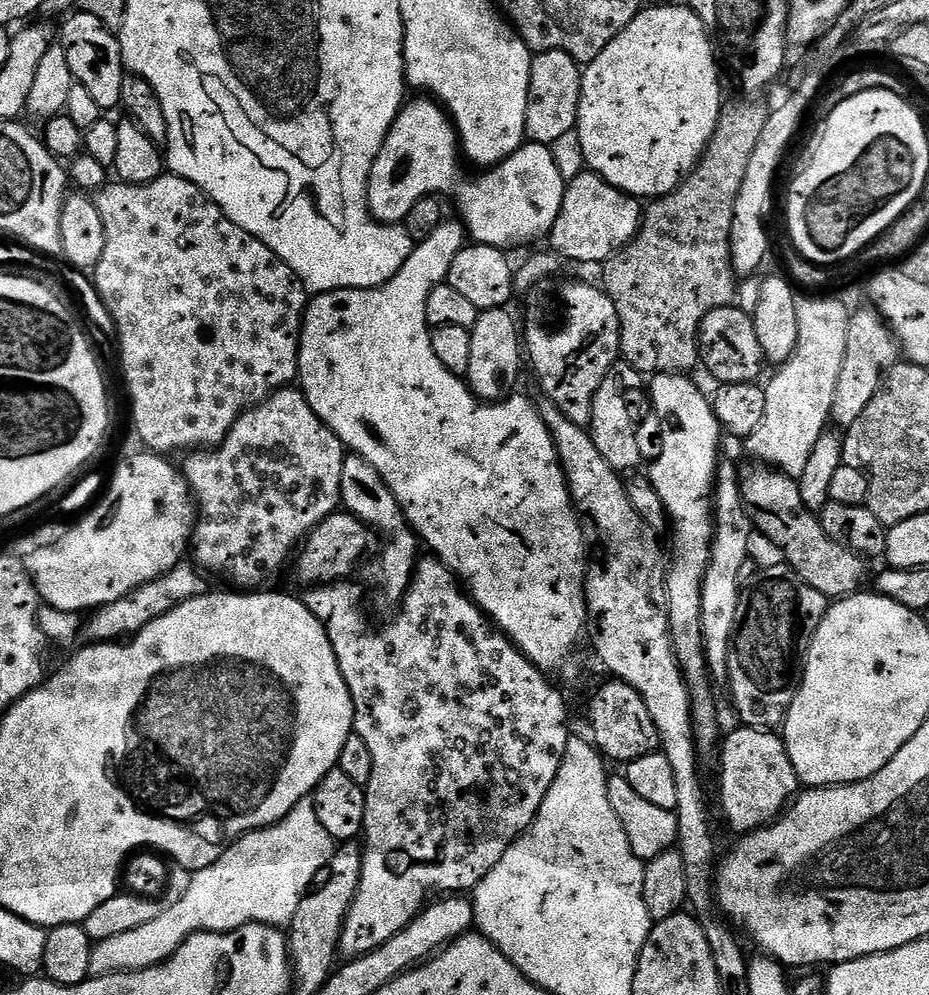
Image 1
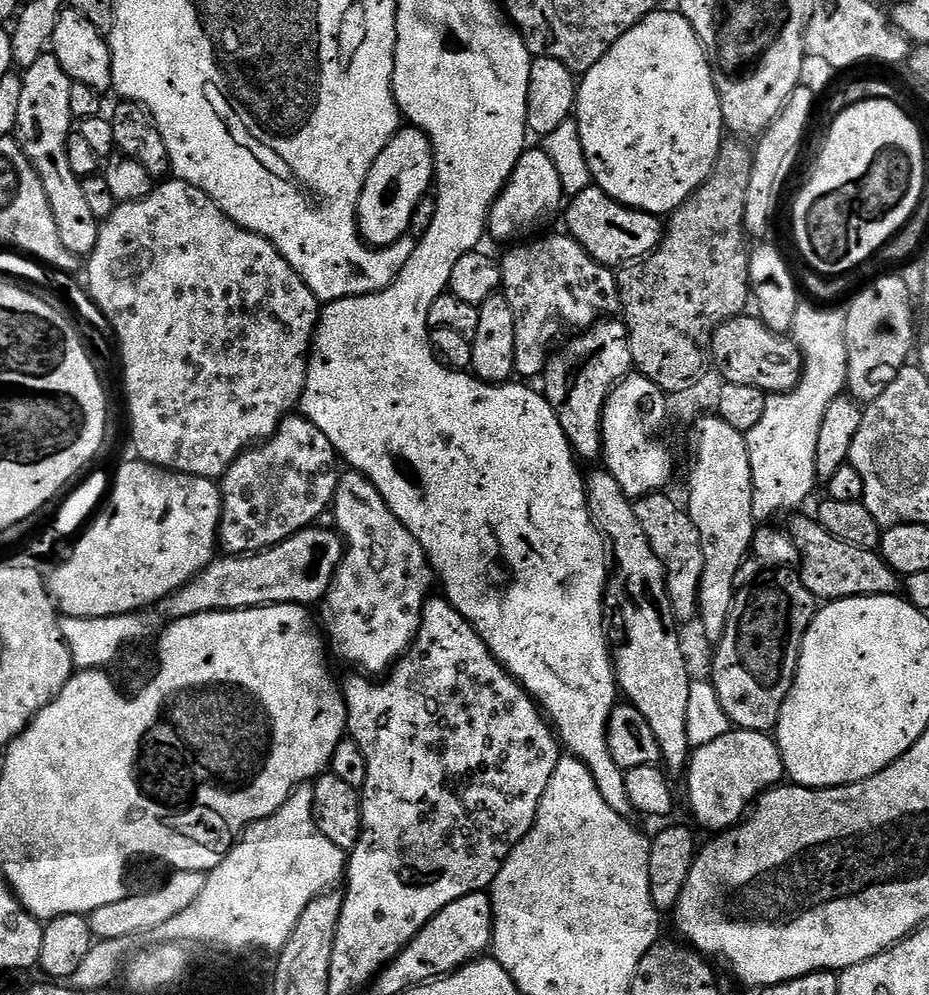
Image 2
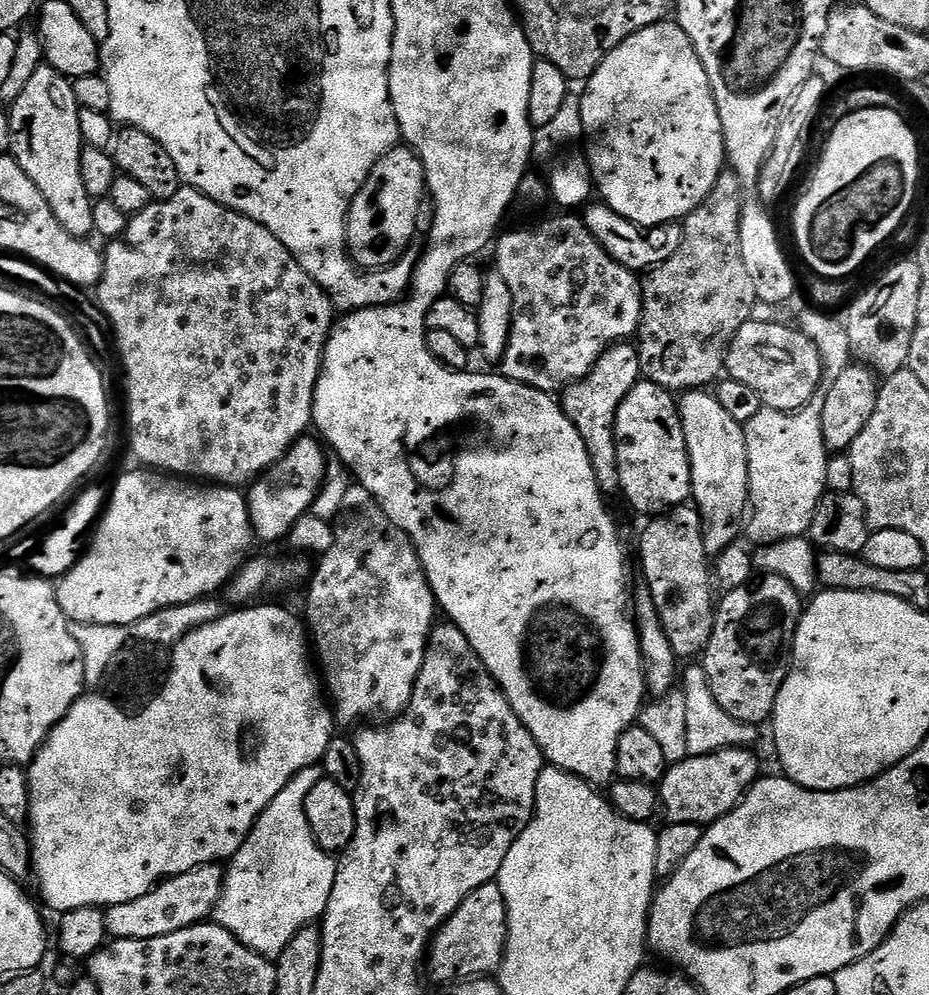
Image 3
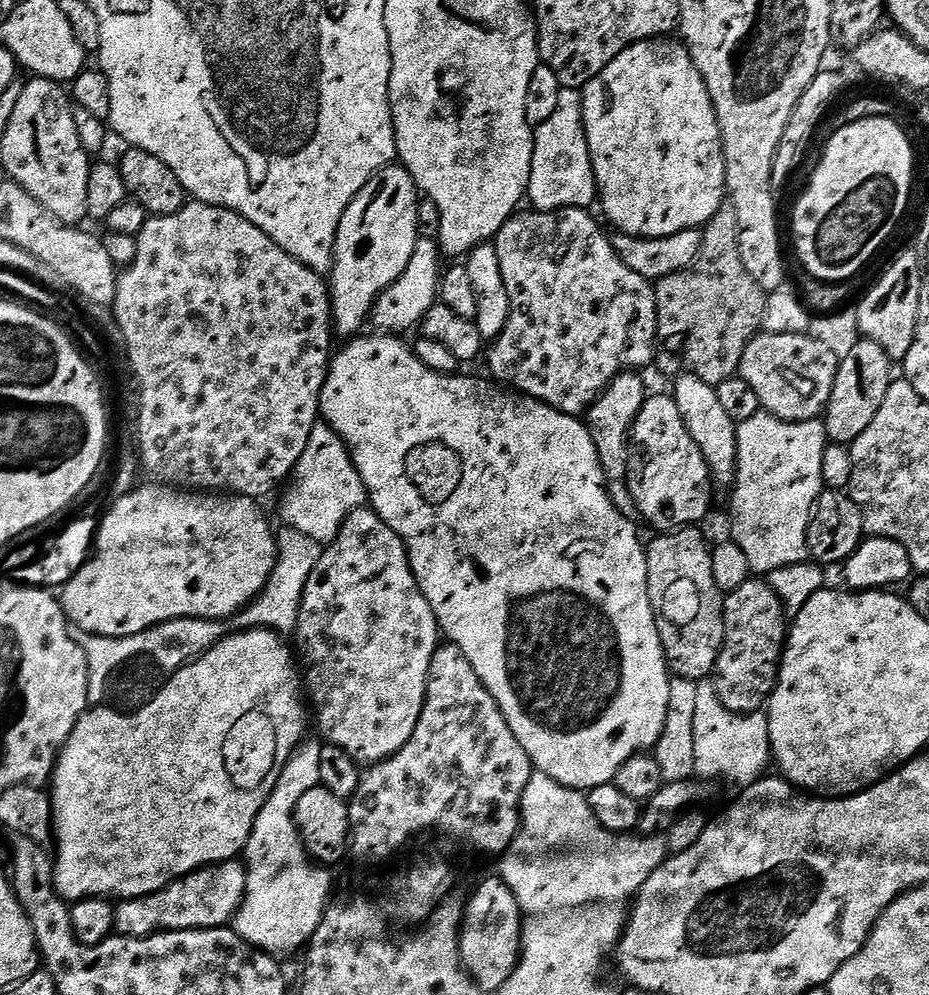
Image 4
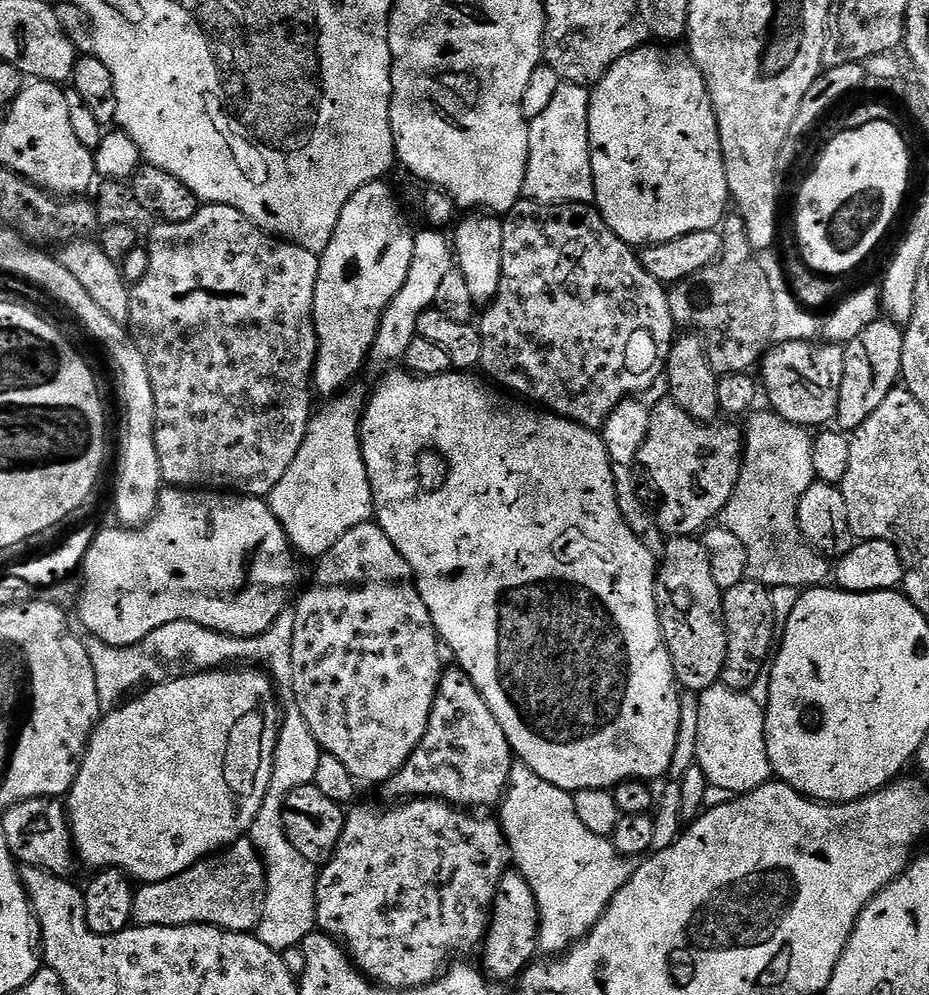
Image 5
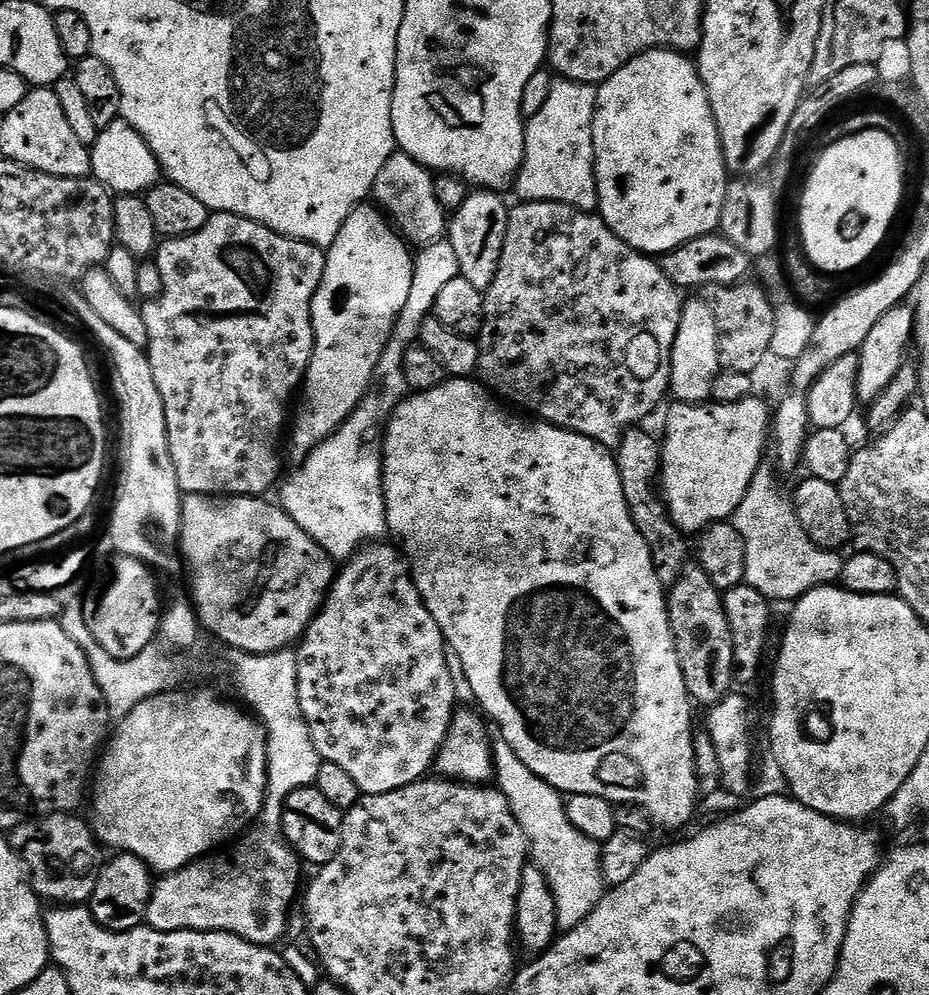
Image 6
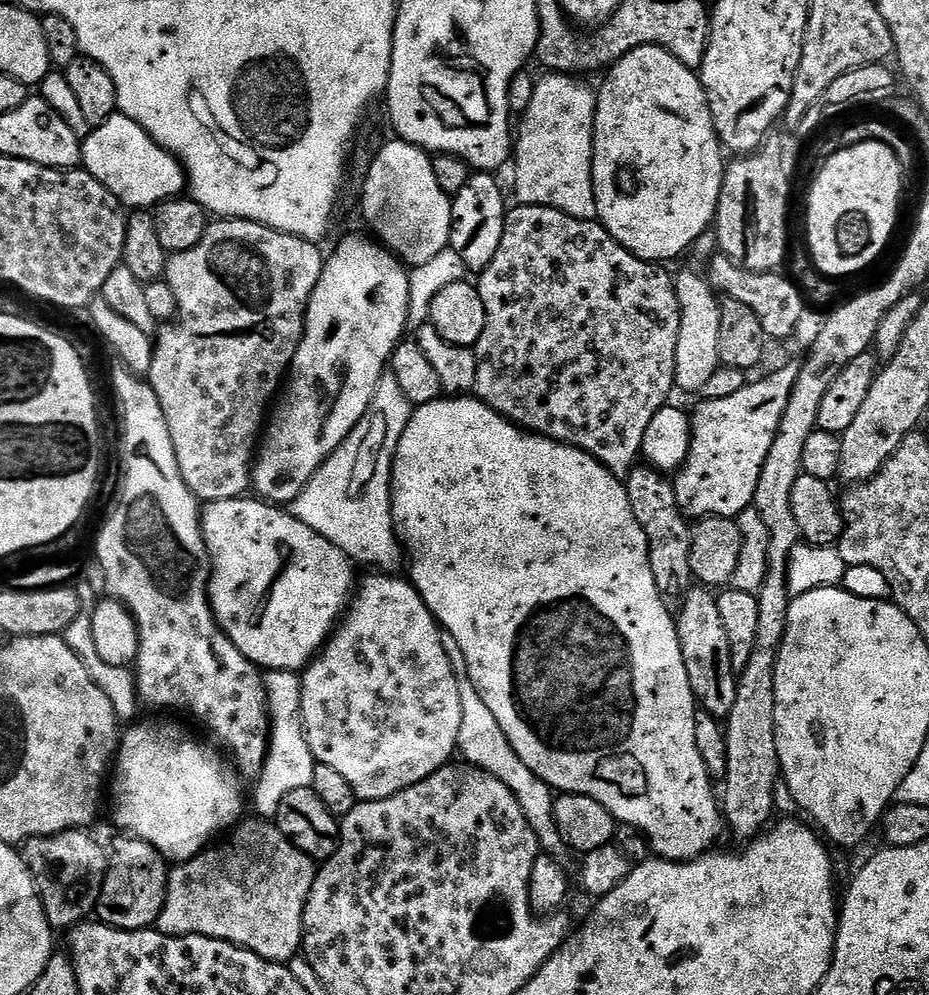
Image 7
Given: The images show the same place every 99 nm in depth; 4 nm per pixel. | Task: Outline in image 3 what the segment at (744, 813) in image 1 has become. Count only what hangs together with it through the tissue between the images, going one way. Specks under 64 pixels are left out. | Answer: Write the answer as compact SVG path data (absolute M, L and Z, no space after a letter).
M751 747L720 749L705 756L690 756L671 765L665 771L664 777L658 782L660 806L663 819L669 824L698 824L707 826L720 820L726 813L734 811L749 792L752 785L761 779L760 760L752 753Z

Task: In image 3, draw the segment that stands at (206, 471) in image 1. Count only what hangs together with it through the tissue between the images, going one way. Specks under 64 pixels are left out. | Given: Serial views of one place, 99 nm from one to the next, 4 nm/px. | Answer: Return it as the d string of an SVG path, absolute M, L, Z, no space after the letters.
M305 434L294 442L294 446L290 446L290 450L274 467L252 481L247 489L246 499L252 531L257 541L283 541L298 522L298 518L311 513L328 478L330 456L327 455L329 453L325 445L315 435Z

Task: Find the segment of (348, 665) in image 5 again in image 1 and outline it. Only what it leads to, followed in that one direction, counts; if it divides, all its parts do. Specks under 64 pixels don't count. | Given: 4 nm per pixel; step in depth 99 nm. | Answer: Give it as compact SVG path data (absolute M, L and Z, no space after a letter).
M355 454L345 455L340 499L343 511L359 518L362 523L368 525L369 529L376 531L377 528L378 531L384 532L385 540L380 548L380 557L377 558L376 564L368 568L368 576L373 580L370 602L382 612L395 613L412 584L413 576L416 575L418 537L405 520L390 486L382 482L382 474L378 474L378 470L366 458Z

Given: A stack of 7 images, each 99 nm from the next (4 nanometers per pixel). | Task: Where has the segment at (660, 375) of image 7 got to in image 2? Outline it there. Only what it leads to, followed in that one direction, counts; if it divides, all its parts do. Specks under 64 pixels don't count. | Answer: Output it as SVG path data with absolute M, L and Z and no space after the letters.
M570 235L544 236L541 240L530 241L529 244L519 244L520 243L517 243L515 245L517 248L514 249L513 252L506 253L504 260L502 259L502 263L500 264L500 283L502 285L502 295L510 302L510 310L514 310L514 326L516 327L516 342L514 344L515 375L520 378L528 378L524 376L536 376L536 378L540 378L544 375L544 368L549 362L550 353L557 343L555 340L564 332L564 324L568 328L576 328L572 330L587 330L601 318L608 318L613 314L619 313L622 308L620 304L620 286L617 273L606 265L599 264L594 258L590 258L590 254Z

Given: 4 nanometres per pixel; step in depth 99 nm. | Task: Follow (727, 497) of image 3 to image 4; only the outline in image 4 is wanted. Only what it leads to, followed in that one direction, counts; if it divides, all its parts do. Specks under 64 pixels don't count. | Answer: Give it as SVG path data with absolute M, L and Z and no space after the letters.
M686 372L675 377L676 392L674 399L678 406L678 414L682 414L682 422L686 422L686 430L694 438L696 445L702 450L708 468L712 471L712 479L717 485L731 485L736 478L736 421L726 414L726 410L718 402L718 394L713 385L707 384L702 378Z

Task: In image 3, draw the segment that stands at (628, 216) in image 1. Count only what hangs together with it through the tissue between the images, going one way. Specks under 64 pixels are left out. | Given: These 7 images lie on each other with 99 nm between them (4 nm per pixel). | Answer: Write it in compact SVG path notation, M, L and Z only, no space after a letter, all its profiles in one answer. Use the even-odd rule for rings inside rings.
M603 202L589 203L583 209L582 219L590 234L594 234L594 238L602 246L602 250L606 250L606 254L610 254L614 262L626 266L637 274L647 273L656 265L664 264L670 258L674 258L674 254L678 254L678 246L682 246L684 226L680 222L662 224L659 228L651 229L649 235L640 225L622 218L622 214L610 210L610 206ZM648 236L652 236L652 240Z

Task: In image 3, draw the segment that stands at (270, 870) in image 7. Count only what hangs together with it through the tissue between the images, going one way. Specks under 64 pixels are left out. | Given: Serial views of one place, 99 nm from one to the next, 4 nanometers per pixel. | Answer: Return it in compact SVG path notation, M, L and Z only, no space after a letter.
M219 863L199 864L194 870L186 870L180 876L173 876L150 889L142 898L134 898L134 902L122 902L111 905L105 911L106 930L112 940L145 940L146 938L162 938L166 934L174 934L183 928L205 923L215 913L216 904L224 892L225 869Z

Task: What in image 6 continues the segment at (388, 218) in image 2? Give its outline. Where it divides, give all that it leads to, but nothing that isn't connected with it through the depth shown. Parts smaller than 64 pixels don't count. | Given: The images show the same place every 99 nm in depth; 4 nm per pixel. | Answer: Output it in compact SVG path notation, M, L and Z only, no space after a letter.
M368 207L355 208L346 218L342 230L338 230L338 238L334 238L327 248L322 282L312 299L312 357L298 396L300 405L297 408L295 405L294 419L290 424L292 456L296 462L303 460L312 449L339 430L342 422L346 422L358 402L369 392L378 358L382 358L382 350L392 337L396 319L402 314L402 306L406 306L406 298L410 298L410 282L414 282L413 249L405 243L379 207Z

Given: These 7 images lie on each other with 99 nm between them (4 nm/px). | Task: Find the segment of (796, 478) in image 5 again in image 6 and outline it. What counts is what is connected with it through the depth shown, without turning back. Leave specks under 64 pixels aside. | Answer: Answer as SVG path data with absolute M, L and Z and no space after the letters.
M767 470L757 472L742 506L730 523L745 542L745 576L743 583L758 590L769 602L795 602L810 590L832 586L841 579L845 557L836 550L819 548L796 521L793 501L780 493L776 480Z

